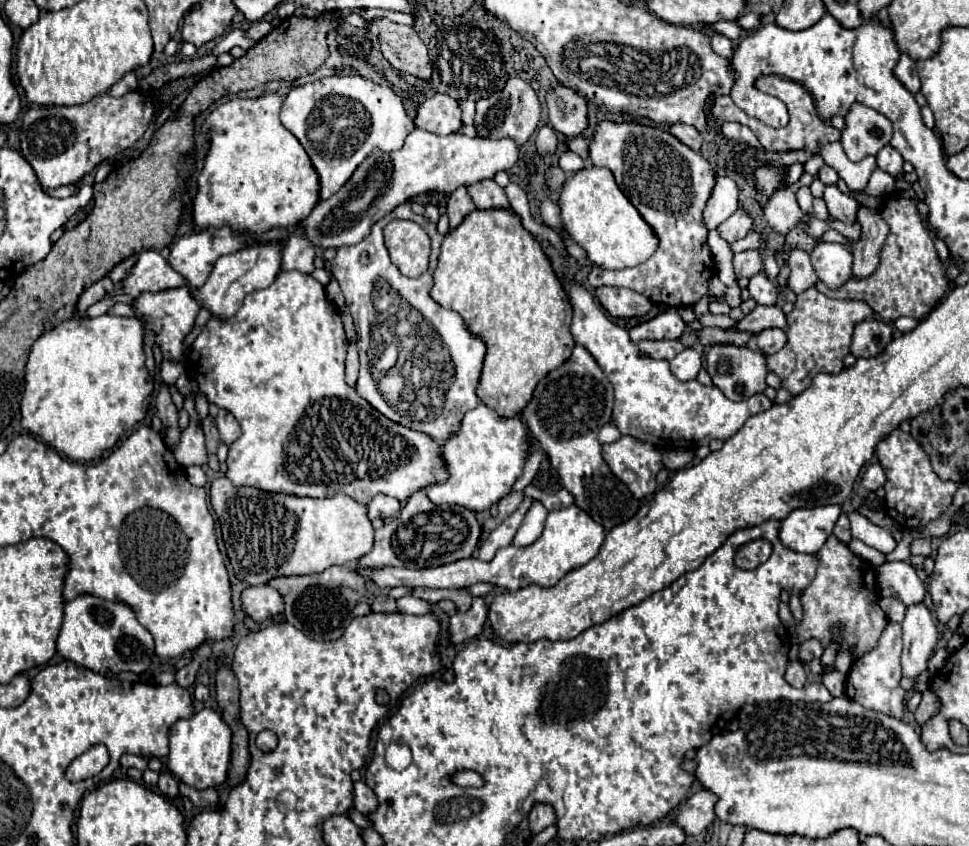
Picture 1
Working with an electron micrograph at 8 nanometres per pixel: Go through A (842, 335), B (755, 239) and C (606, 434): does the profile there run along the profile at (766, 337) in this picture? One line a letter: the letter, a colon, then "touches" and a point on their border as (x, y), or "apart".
A: touches (783, 346)
B: apart
C: apart

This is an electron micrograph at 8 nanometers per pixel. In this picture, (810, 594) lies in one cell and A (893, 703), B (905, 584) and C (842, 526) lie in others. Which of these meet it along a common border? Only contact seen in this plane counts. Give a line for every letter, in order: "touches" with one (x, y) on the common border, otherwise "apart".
A: touches (875, 644)
B: touches (876, 583)
C: touches (838, 539)

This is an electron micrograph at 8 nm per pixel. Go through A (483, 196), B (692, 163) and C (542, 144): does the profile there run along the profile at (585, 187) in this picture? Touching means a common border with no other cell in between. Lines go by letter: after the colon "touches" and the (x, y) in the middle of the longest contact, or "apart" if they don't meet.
A: apart
B: touches (636, 210)
C: apart

